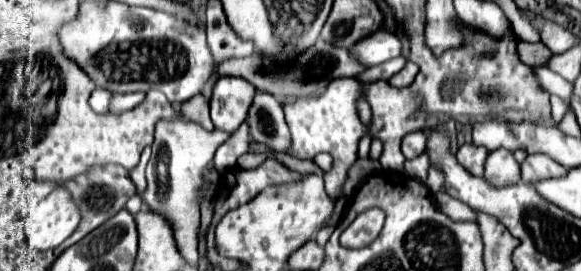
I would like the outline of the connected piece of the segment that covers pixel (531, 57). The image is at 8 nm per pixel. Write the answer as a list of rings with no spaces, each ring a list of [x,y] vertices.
[[[525,41],[517,43],[517,53],[523,63],[535,65],[535,67],[543,67],[553,55],[543,43],[525,43]]]

